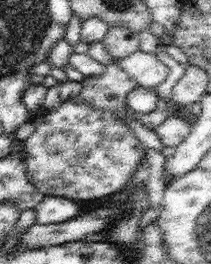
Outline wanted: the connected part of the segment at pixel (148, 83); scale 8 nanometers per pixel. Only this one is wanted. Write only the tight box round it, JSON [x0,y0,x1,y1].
[118,50,169,92]

